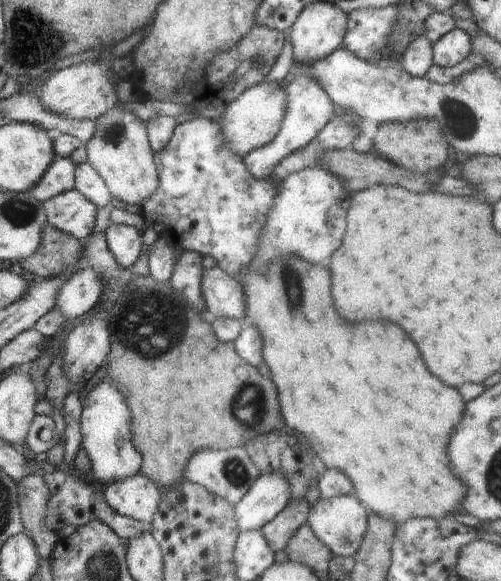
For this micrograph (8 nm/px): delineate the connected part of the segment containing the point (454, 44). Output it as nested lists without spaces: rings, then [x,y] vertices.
[[[454,27],[433,46],[433,64],[441,67],[453,67],[465,61],[473,52],[470,35],[458,27]]]

